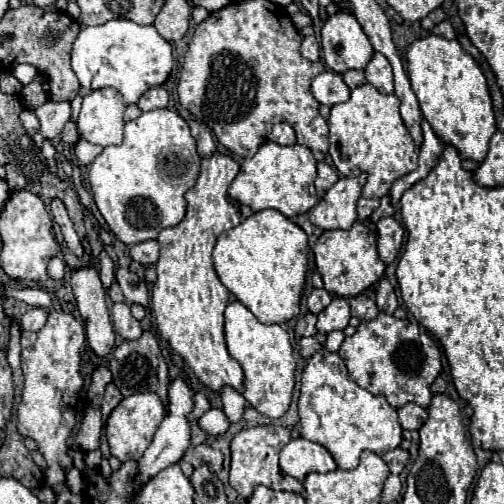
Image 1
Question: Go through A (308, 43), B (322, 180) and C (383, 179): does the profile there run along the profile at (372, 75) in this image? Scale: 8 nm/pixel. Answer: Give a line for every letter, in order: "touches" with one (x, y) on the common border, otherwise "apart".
A: apart
B: apart
C: touches (378, 89)

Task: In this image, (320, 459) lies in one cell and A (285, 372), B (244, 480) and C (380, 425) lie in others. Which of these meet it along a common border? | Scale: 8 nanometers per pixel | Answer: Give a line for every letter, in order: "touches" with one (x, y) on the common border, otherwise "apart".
A: apart
B: touches (281, 468)
C: touches (323, 447)

